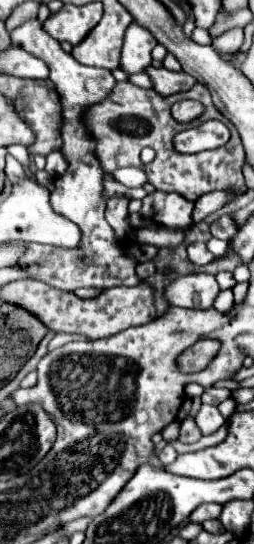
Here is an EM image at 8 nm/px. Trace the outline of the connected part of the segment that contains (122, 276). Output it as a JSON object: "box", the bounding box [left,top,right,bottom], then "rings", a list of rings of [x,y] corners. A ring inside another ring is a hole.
{"box":[18,116,140,290],"rings":[[[62,116],[62,148],[64,160],[68,162],[68,170],[54,180],[54,190],[50,192],[54,212],[66,216],[76,222],[82,230],[80,250],[60,252],[58,258],[48,258],[48,252],[32,250],[32,244],[26,244],[28,250],[20,258],[18,268],[28,270],[28,274],[36,280],[42,280],[60,290],[78,290],[78,288],[114,288],[114,286],[136,286],[140,280],[134,274],[134,260],[126,258],[126,250],[114,238],[110,224],[104,218],[106,198],[104,198],[104,170],[100,160],[96,158],[94,138],[84,122],[84,116]],[[64,192],[64,196],[62,196]],[[84,258],[84,260],[80,260]]]}

